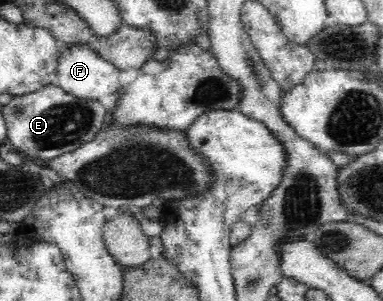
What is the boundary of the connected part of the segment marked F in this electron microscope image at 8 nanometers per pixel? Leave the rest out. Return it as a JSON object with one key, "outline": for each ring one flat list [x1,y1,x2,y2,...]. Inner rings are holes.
{"outline":[[87,44,60,45,56,64,56,82,65,92,70,92,73,96,97,100,107,94,111,95,120,86,119,72,121,70,114,63]]}

